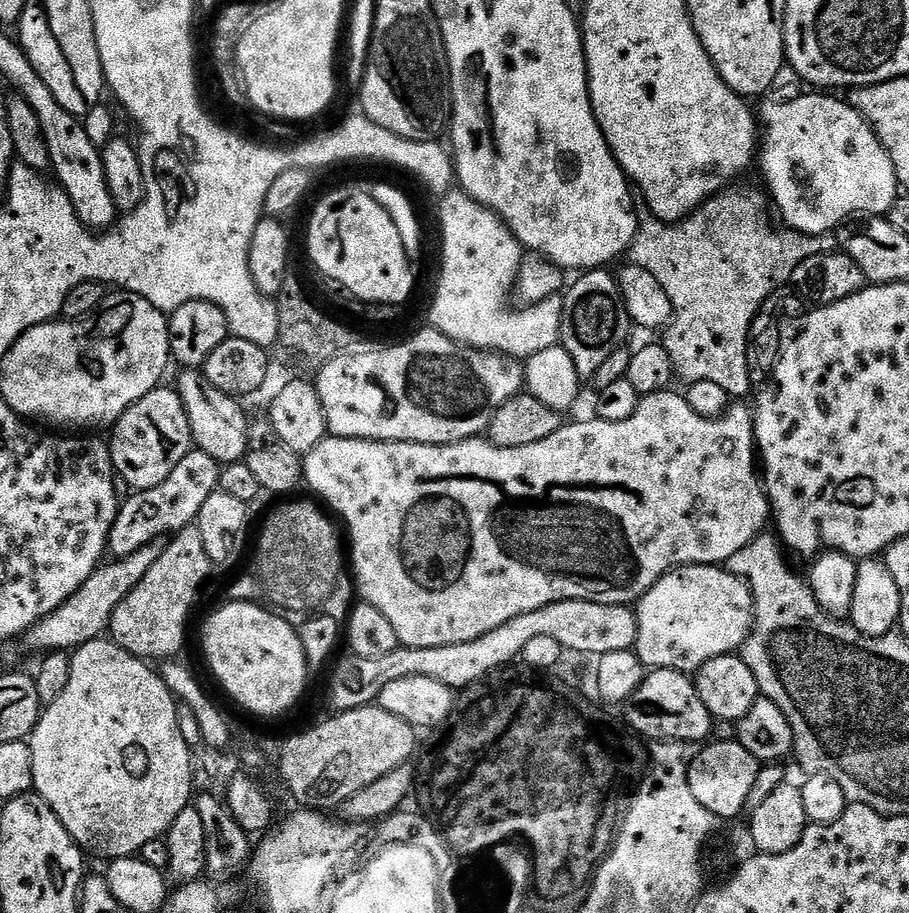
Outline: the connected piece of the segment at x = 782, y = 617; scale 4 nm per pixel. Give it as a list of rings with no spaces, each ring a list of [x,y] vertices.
[[[764,539],[753,541],[726,562],[727,571],[740,577],[752,590],[752,596],[756,600],[755,631],[771,634],[778,630],[816,630],[824,636],[832,634],[836,640],[852,640],[855,626],[851,622],[841,622],[829,616],[816,601],[811,583],[788,569],[788,564],[780,553],[781,545],[775,539]]]

